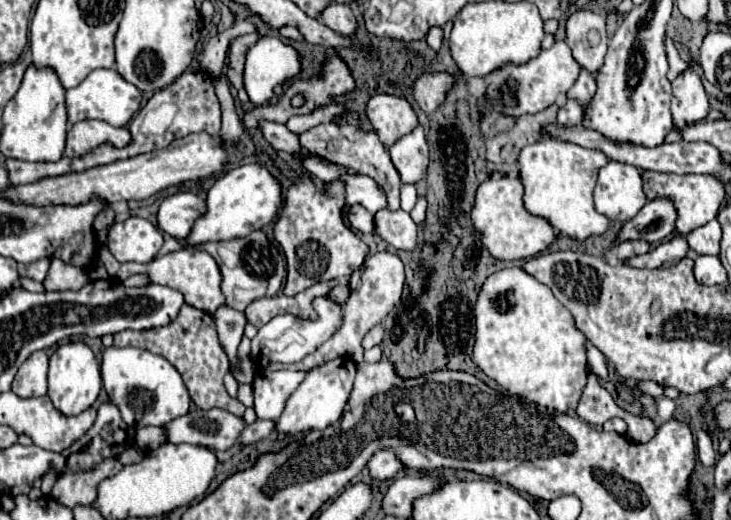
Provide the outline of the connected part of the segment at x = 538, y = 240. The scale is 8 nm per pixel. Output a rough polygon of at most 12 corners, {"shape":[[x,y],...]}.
{"shape":[[487,179],[471,219],[499,261],[545,251],[555,231],[525,211],[523,183]]}

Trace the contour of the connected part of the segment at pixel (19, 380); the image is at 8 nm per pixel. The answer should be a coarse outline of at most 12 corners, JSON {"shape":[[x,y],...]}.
{"shape":[[31,353],[15,375],[19,397],[47,393],[49,357]]}

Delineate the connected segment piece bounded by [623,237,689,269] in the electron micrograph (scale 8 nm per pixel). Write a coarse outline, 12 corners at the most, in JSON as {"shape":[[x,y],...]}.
{"shape":[[685,237],[659,243],[645,255],[625,259],[639,269],[669,267],[689,251]]}

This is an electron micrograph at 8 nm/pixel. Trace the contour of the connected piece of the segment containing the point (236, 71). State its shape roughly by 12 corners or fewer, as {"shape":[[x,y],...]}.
{"shape":[[241,35],[229,45],[227,77],[243,87],[245,55],[261,35]]}

